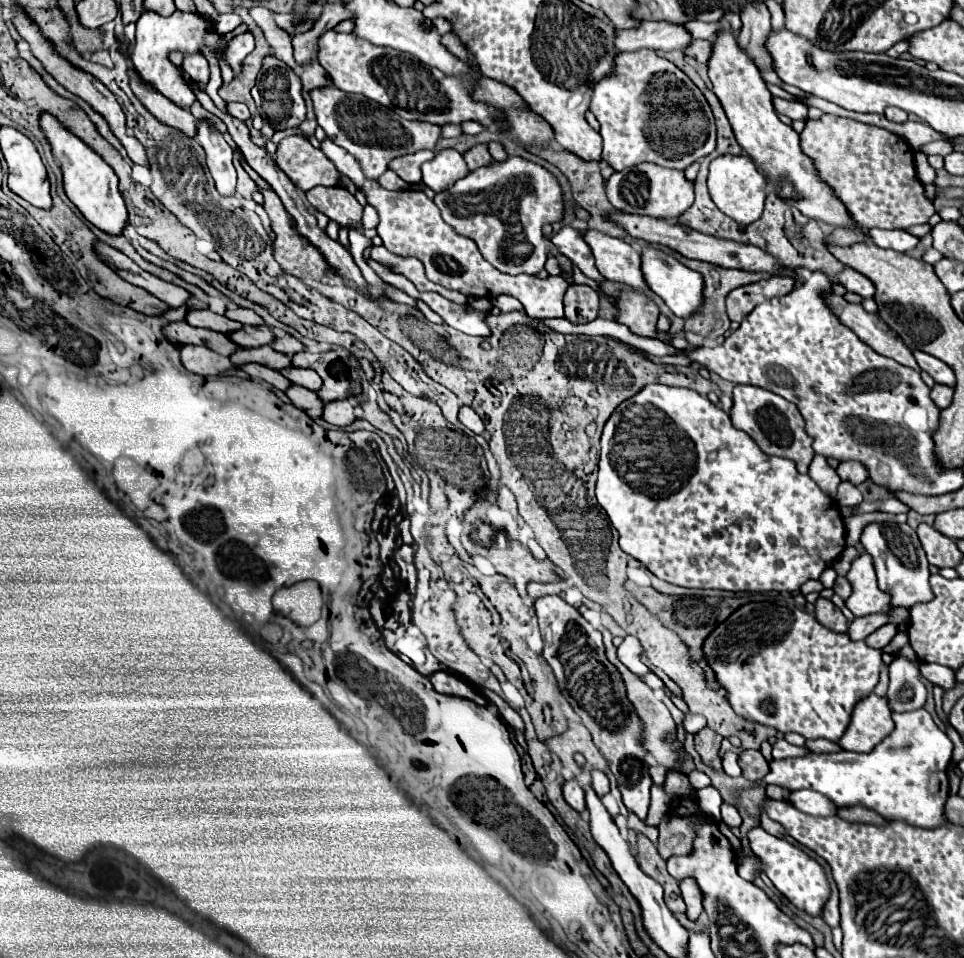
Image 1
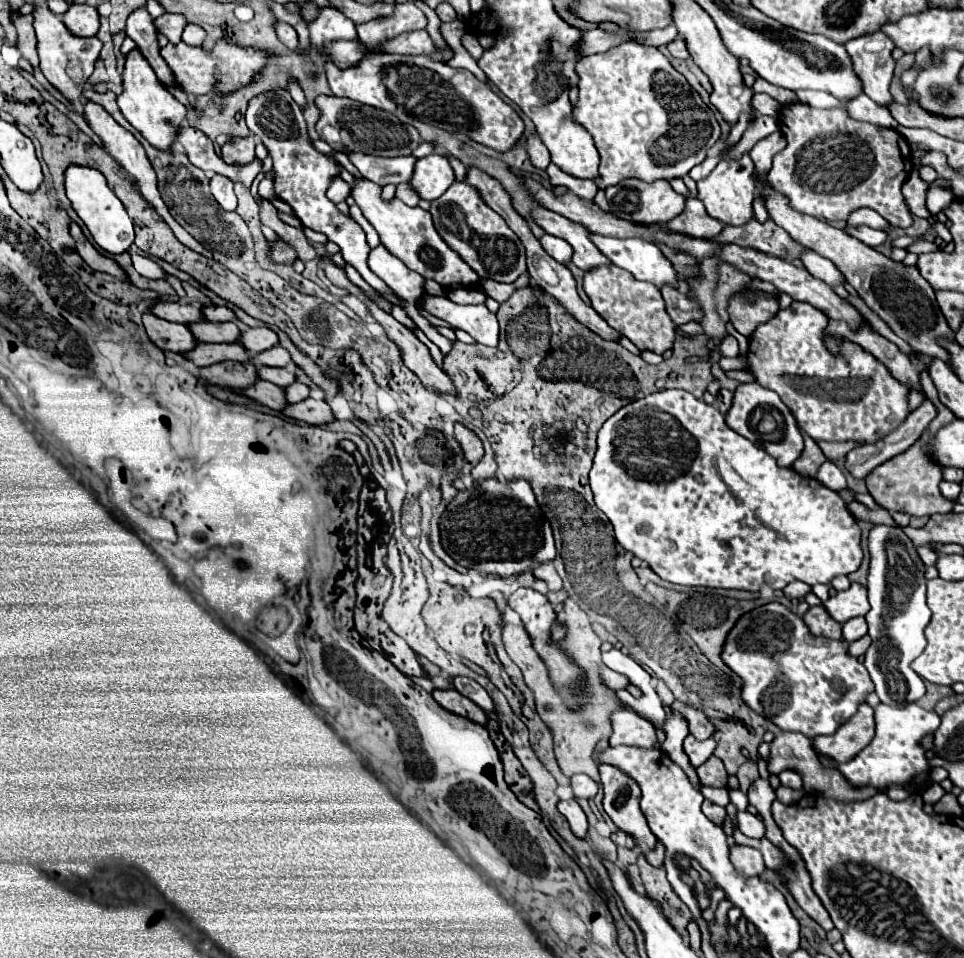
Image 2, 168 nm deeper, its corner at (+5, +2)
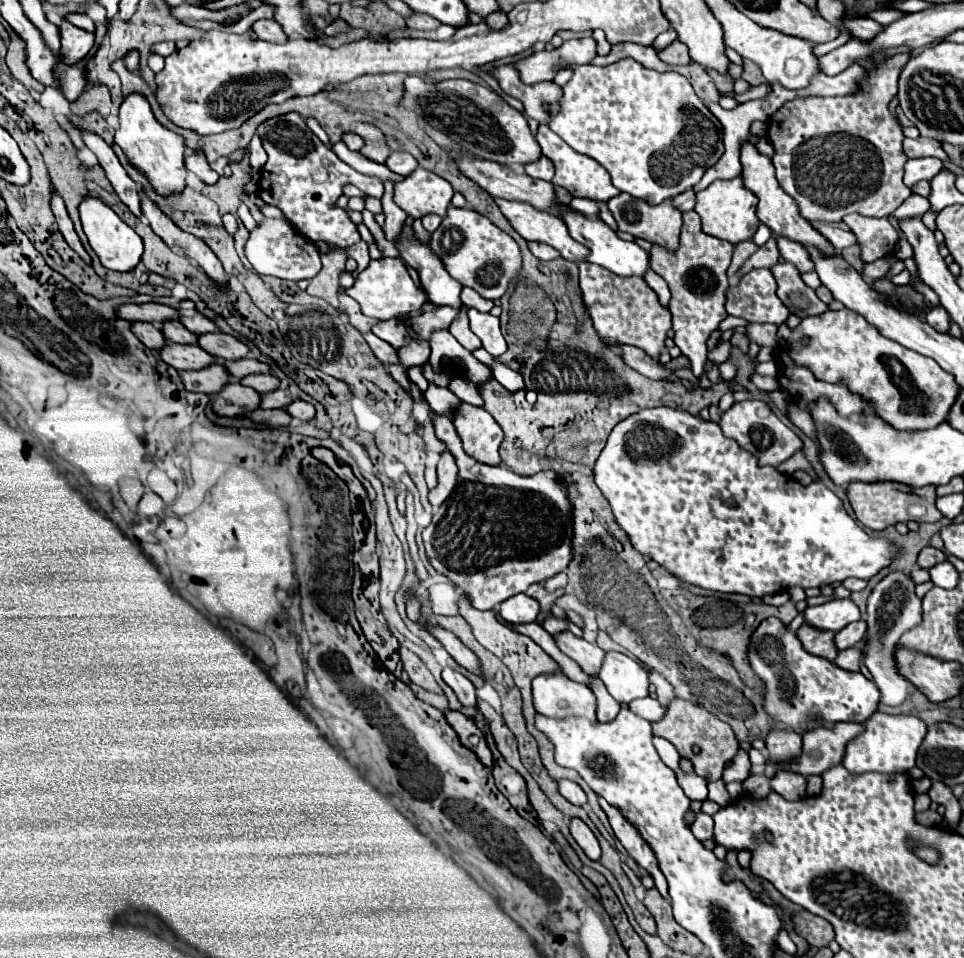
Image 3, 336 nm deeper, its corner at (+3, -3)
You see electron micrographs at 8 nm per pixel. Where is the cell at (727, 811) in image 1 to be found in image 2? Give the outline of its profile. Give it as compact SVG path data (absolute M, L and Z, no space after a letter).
M705 800L705 802L703 802L701 810L703 810L703 814L705 814L711 822L715 822L717 826L721 826L721 824L723 824L723 820L725 820L725 816L727 816L725 808L721 808L721 806L717 806L717 804L709 802L709 800Z

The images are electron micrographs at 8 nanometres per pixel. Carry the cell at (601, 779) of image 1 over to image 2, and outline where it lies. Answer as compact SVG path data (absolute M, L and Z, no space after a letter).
M573 774L571 778L571 788L573 788L573 794L575 798L593 798L597 794L597 782L593 782L589 776L585 774Z

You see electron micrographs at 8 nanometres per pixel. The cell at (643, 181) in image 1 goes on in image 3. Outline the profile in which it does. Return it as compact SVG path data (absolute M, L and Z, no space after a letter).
M619 193L611 201L607 201L609 211L613 213L619 231L627 231L635 237L647 239L649 243L659 243L669 249L677 249L679 245L679 229L681 229L681 211L673 207L673 199L665 199L665 203L659 203L657 207L643 203L641 199L633 199L631 195Z

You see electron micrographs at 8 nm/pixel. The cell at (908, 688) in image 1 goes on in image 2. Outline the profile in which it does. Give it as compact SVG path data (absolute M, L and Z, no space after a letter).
M873 526L869 534L869 552L871 564L867 576L867 592L871 610L865 614L865 620L869 624L867 634L871 636L873 644L867 648L863 664L883 704L907 706L925 694L923 680L909 666L911 660L923 652L923 630L931 620L931 610L925 604L925 566L901 528Z

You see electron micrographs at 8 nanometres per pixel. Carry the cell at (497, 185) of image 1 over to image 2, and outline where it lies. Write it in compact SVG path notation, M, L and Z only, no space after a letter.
M453 182L447 194L431 202L435 230L447 246L475 270L479 280L515 282L525 272L525 248L515 232L479 198L477 190L467 182Z

